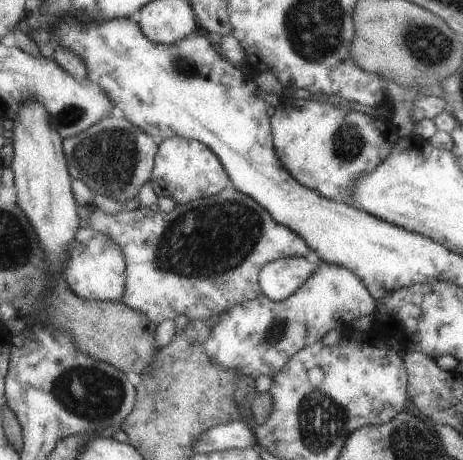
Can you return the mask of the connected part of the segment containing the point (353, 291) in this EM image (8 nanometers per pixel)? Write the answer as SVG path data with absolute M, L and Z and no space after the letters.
M316 256L312 257L316 261L317 269L285 300L273 301L261 293L246 302L232 305L219 316L219 321L210 329L204 343L205 353L216 366L235 370L248 380L256 380L263 374L273 377L300 349L319 342L328 331L340 329L343 332L350 332L353 319L375 314L378 307L375 298L355 273L346 267L323 261Z

